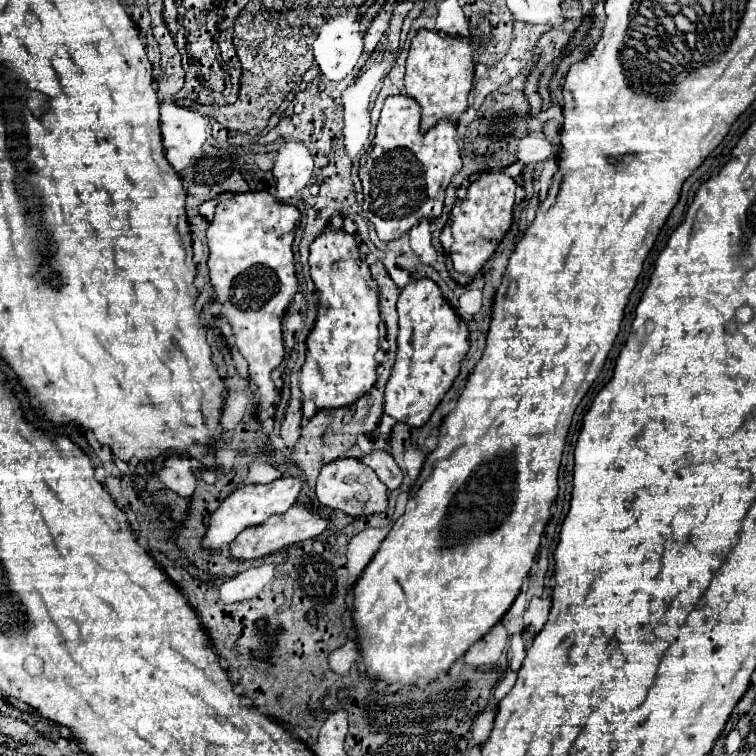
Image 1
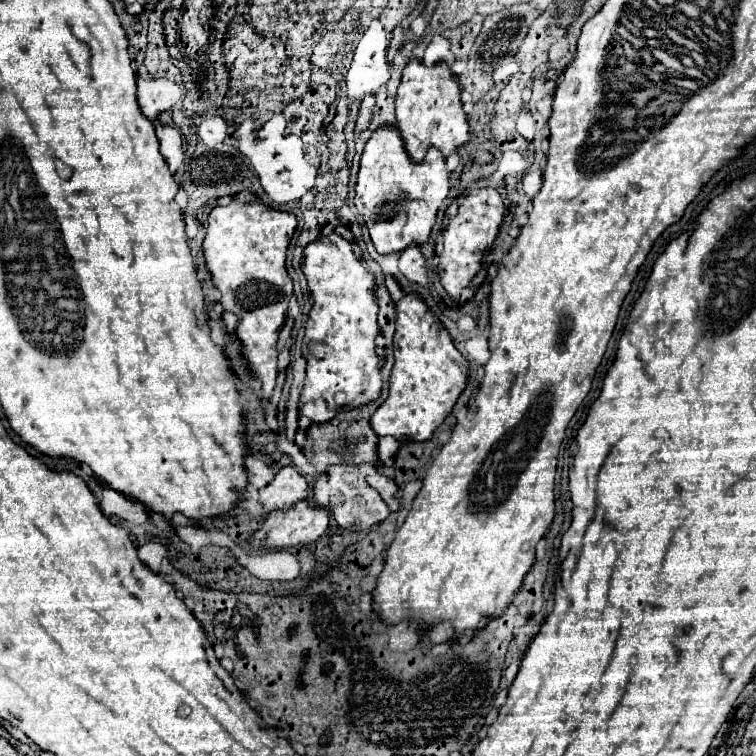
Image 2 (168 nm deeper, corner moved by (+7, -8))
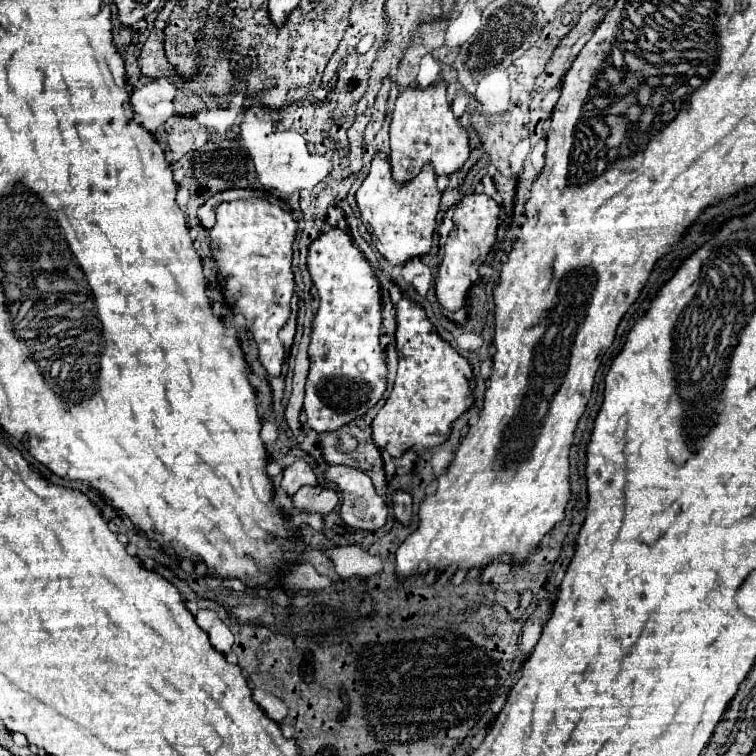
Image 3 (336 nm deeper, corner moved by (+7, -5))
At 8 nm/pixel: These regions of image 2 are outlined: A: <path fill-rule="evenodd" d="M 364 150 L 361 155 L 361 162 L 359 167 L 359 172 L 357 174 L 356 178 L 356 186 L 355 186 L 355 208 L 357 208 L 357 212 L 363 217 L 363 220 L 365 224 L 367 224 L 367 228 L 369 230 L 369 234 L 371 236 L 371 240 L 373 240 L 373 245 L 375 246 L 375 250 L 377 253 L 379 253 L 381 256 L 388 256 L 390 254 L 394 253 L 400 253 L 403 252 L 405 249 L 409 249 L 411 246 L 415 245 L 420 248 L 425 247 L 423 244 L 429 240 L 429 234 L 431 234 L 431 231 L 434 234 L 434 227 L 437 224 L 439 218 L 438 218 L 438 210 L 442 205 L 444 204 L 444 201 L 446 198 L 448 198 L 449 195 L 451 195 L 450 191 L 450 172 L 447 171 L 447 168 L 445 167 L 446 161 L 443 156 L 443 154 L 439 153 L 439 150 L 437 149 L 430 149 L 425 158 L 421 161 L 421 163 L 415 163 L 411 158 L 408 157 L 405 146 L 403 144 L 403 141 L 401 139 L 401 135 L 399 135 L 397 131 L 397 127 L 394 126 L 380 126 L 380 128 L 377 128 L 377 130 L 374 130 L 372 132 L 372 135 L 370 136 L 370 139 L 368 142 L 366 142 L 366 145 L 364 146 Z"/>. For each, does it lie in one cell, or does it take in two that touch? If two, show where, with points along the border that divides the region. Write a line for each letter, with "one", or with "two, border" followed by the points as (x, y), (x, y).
A: one

